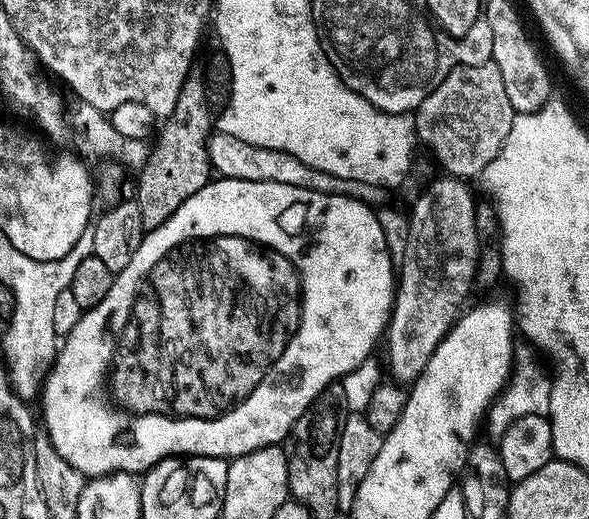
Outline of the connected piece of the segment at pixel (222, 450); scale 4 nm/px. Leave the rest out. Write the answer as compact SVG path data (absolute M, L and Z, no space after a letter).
M226 180L226 181L225 181L225 183L224 183L224 184L223 184L223 186L213 186L213 184L212 184L212 183L211 183L211 182L209 182L209 184L208 184L208 185L207 185L207 186L205 186L205 187L204 187L204 188L200 188L200 192L196 192L196 196L188 196L188 200L184 200L184 204L180 204L180 208L176 208L176 212L172 212L172 216L168 216L168 220L164 220L164 224L160 224L160 228L156 228L156 229L155 229L155 230L151 230L151 231L149 231L149 232L146 232L146 233L144 233L144 234L143 234L143 235L142 235L142 242L141 242L141 244L139 244L139 247L138 247L138 248L136 248L136 250L135 250L135 252L134 252L134 254L132 254L132 256L131 256L131 259L130 259L130 261L129 261L129 263L128 263L128 266L127 266L127 267L126 267L126 268L124 268L124 270L123 270L123 271L120 271L120 272L118 272L118 273L115 273L115 275L114 275L114 283L113 283L113 284L112 284L112 288L108 288L108 296L104 296L104 300L100 300L100 304L96 304L96 308L92 308L92 309L91 309L91 310L88 310L88 311L85 311L85 313L83 313L83 316L82 316L82 319L81 319L81 320L80 320L80 321L79 321L79 322L78 322L78 323L77 323L77 324L76 324L76 326L75 326L75 327L74 327L74 328L72 328L72 332L71 332L71 333L70 333L70 334L67 334L67 335L65 335L65 337L63 337L63 338L62 338L62 339L61 339L61 342L60 342L60 345L59 345L59 346L58 346L58 347L57 347L57 350L56 350L56 353L55 353L55 355L54 355L54 357L53 357L53 359L52 359L52 361L51 361L51 362L50 362L50 363L49 363L49 366L50 366L50 365L51 365L51 366L50 366L50 371L48 371L48 372L47 372L47 374L46 374L46 371L45 371L45 374L44 374L44 380L45 380L45 376L46 376L46 383L44 383L44 381L43 381L43 382L42 382L42 383L41 383L41 386L40 386L40 398L41 398L41 396L42 396L42 414L41 414L41 410L40 410L40 422L41 422L41 425L42 425L42 422L43 422L43 424L44 424L44 425L46 425L46 430L44 430L44 434L45 434L45 437L47 437L47 438L49 438L49 440L50 440L50 443L51 443L51 444L52 444L52 448L56 448L56 452L60 452L60 456L64 456L64 460L68 460L68 464L72 464L72 468L76 468L76 469L77 469L77 470L79 470L79 472L81 472L81 473L82 473L82 474L85 474L85 475L86 475L86 477L87 477L87 479L91 479L91 478L102 478L102 477L104 477L104 476L105 476L105 474L121 474L121 473L123 473L123 474L132 474L132 475L135 475L135 476L138 476L138 475L141 475L141 474L142 474L142 473L143 473L143 472L145 472L145 471L148 471L148 470L150 470L150 469L152 469L152 468L153 468L153 466L155 466L155 465L156 465L156 463L157 463L157 462L159 462L159 461L160 461L160 460L164 460L164 459L165 459L165 458L172 458L172 457L175 457L175 456L189 456L189 455L191 455L191 454L195 454L195 455L196 455L196 456L212 456L212 457L213 457L213 458L224 458L224 459L227 459L227 460L229 460L229 459L232 459L232 396L228 396L228 388L220 388L220 378L218 378L218 384L212 384L212 382L210 382L210 380L206 380L206 378L204 378L204 374L206 374L206 364L210 364L210 362L212 362L212 360L220 360L220 354L218 354L218 358L212 358L212 356L210 356L210 350L208 350L208 342L206 342L206 340L208 340L208 338L210 338L210 336L206 336L206 328L208 328L208 326L210 326L210 330L212 330L212 334L214 334L214 340L216 340L216 338L218 338L218 334L216 334L216 332L214 332L214 330L216 330L216 328L218 328L218 332L220 332L220 334L224 334L224 338L228 338L228 340L230 340L230 346L232 346L232 350L234 350L234 348L236 348L236 356L238 356L238 360L240 360L240 358L242 358L242 356L244 356L244 354L242 354L242 352L240 352L240 340L242 340L242 338L244 338L244 340L246 340L246 338L252 338L252 336L260 336L260 338L264 338L264 340L266 340L266 344L264 344L264 346L266 346L266 360L264 360L264 362L260 362L260 372L258 372L258 380L256 380L256 382L254 382L254 384L252 384L252 386L250 386L250 388L248 388L248 386L244 386L244 388L240 388L240 390L242 390L242 392L244 392L244 452L245 452L245 453L246 453L246 454L247 454L247 453L248 453L248 452L256 452L256 448L264 448L264 447L265 447L265 446L277 446L277 445L279 445L279 444L282 444L282 443L285 443L285 442L286 442L286 441L287 441L287 439L289 439L289 437L290 437L290 429L291 429L291 428L292 428L292 427L293 427L293 426L294 426L294 425L295 425L295 424L296 424L296 420L300 420L300 416L301 416L301 415L302 415L302 413L303 413L303 412L305 412L305 410L307 410L307 409L308 409L308 407L309 407L309 406L310 406L310 405L311 405L311 404L312 404L312 403L314 403L314 401L316 401L316 399L317 399L317 398L319 398L319 397L320 397L320 396L321 396L321 395L322 395L322 393L323 393L323 392L324 392L324 391L326 391L326 390L328 390L328 389L330 389L330 387L331 387L331 386L333 386L333 385L335 385L335 383L337 383L337 382L338 382L338 381L339 381L339 380L342 380L342 379L343 379L343 378L344 378L344 377L345 377L345 375L346 375L346 374L348 374L348 373L350 373L350 372L352 372L352 371L353 371L353 370L354 370L354 369L356 369L356 368L357 368L357 367L358 367L358 366L360 366L360 365L362 365L362 364L364 364L364 362L365 362L365 361L366 361L366 360L367 360L367 359L369 359L369 358L370 358L370 357L371 357L371 355L373 355L373 354L374 354L374 352L373 352L373 350L374 350L374 345L376 345L376 344L377 344L377 342L378 342L378 345L379 345L379 342L380 342L380 339L381 339L381 338L382 338L382 337L383 337L383 335L385 335L385 332L386 332L386 327L387 327L387 326L389 326L389 324L390 324L390 314L391 314L391 313L392 313L392 312L393 312L393 310L394 310L394 298L386 298L386 300L384 300L384 302L382 302L382 292L395 292L395 289L396 289L396 263L394 263L394 261L393 261L393 260L392 260L392 256L391 256L391 255L390 255L390 253L389 253L389 252L388 252L388 244L387 244L387 243L386 243L386 241L385 241L385 240L384 240L384 228L380 228L380 220L379 220L379 219L378 219L378 215L377 215L377 213L376 213L376 210L375 210L375 207L374 207L374 206L373 206L373 205L370 205L370 204L367 204L367 203L364 203L364 202L362 202L362 201L361 201L361 200L359 200L359 199L358 199L358 198L349 198L349 196L347 196L347 194L325 194L325 193L324 193L324 192L320 192L320 191L319 191L319 190L309 190L309 189L308 189L308 188L296 188L296 187L295 187L295 186L292 186L292 185L290 185L290 184L279 184L279 186L238 186L238 185L236 185L236 183L235 183L235 182L234 182L234 181L233 181L233 180Z

